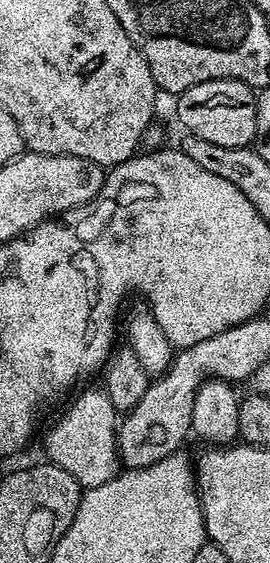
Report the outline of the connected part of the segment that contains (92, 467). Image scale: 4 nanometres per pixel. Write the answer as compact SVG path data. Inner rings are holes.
M97 388L82 393L44 436L47 459L72 475L84 490L110 482L122 468L116 447L118 413L107 391Z

